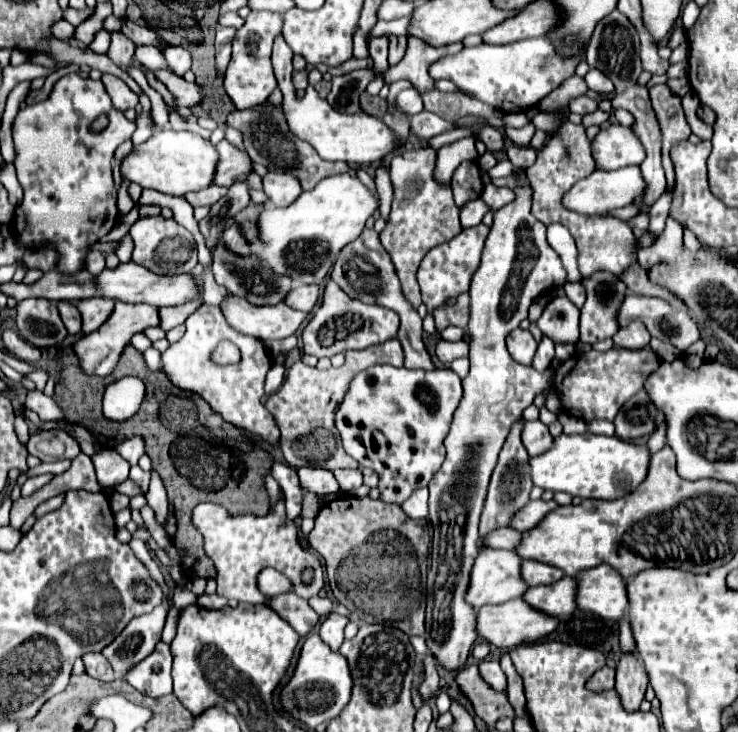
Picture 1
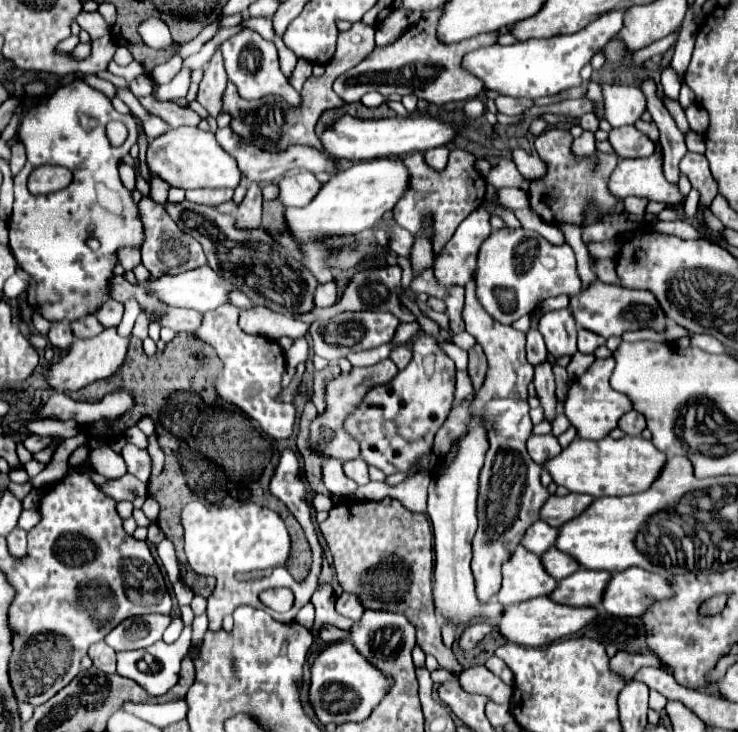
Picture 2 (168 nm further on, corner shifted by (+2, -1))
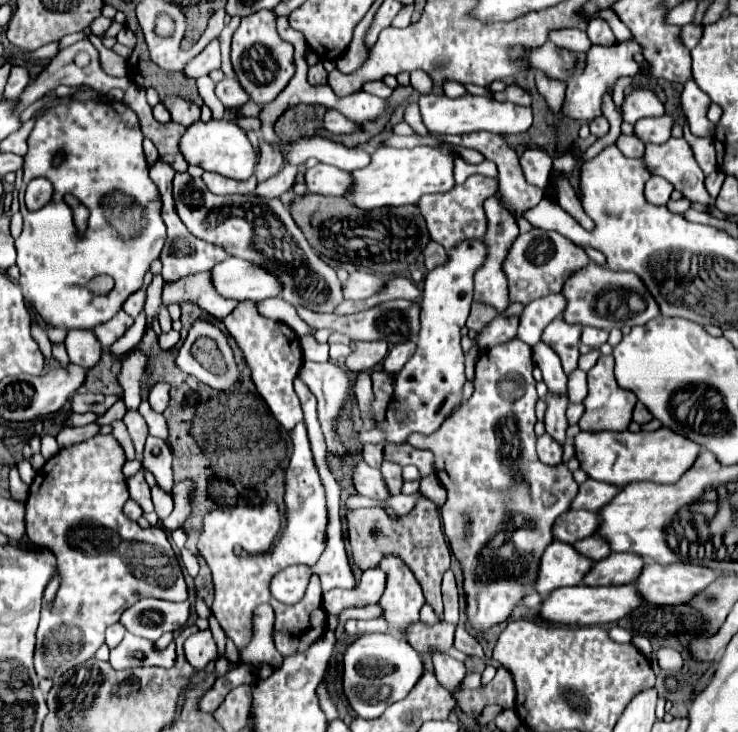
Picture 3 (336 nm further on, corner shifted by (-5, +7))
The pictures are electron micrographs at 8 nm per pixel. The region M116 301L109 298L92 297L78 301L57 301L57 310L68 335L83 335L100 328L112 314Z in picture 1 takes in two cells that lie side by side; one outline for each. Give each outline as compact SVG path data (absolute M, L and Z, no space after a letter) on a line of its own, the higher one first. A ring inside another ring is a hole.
M96 295L96 297L75 301L75 304L81 314L81 334L86 335L94 332L106 322L114 310L116 301Z
M57 301L57 310L62 319L62 323L68 331L68 335L78 335L81 333L82 319L75 301Z

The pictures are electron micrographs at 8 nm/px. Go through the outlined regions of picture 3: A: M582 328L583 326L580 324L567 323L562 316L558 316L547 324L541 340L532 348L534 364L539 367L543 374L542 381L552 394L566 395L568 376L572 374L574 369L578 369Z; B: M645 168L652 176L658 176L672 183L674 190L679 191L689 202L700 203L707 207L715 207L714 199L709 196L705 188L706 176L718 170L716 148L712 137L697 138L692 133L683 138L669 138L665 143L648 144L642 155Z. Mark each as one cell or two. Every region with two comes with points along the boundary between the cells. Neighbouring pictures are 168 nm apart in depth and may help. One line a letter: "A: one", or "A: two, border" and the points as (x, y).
A: two, border (541, 340), (558, 357), (562, 369), (568, 375)
B: two, border (683, 138), (689, 145), (699, 168), (706, 175)

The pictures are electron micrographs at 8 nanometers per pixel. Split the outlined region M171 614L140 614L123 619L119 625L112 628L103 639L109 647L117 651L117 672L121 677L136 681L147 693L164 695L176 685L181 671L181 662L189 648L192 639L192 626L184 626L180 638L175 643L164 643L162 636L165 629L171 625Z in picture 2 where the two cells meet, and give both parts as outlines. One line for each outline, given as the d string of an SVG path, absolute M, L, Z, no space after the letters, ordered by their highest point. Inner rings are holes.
M171 614L131 615L112 628L103 641L117 652L142 649L162 640L171 621Z
M184 626L180 638L175 643L164 643L164 640L158 640L148 647L135 650L126 650L117 652L117 672L121 677L126 677L136 681L147 693L152 695L164 695L171 687L176 685L181 671L181 662L186 654L189 654L189 648L192 639L192 626Z

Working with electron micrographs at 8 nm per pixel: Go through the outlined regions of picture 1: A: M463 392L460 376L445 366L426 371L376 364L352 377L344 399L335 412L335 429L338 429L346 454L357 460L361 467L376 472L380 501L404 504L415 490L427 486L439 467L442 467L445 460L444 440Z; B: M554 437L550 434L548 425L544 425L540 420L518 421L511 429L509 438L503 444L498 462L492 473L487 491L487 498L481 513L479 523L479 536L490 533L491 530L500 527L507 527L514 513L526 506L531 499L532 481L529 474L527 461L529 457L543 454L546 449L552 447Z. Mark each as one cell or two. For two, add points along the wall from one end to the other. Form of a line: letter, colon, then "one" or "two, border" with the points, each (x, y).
A: one
B: two, border (523, 421), (520, 440), (529, 456)

